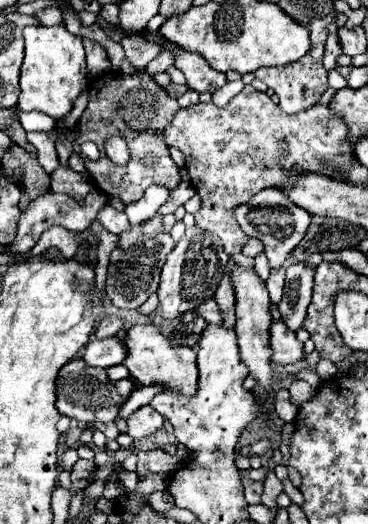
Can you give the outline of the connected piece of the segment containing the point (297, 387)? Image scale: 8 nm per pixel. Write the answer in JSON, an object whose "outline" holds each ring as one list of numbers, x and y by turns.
{"outline":[[304,380,294,381,288,390,295,404,302,404,311,399,315,394,315,390,312,386]]}

